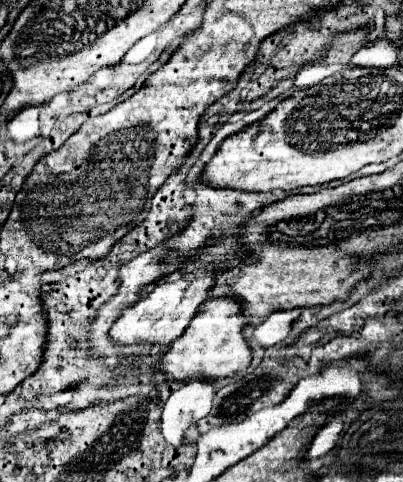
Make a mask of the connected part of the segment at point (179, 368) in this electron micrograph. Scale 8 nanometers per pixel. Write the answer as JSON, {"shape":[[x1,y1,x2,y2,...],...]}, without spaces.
{"shape":[[214,298,200,304,200,310,184,330,184,334,170,344,170,350,162,356,160,368,168,380,186,380,190,376,202,378,226,378,234,372,242,372,250,366,252,350,242,336,242,328,248,318,242,316,240,302,234,298]]}

